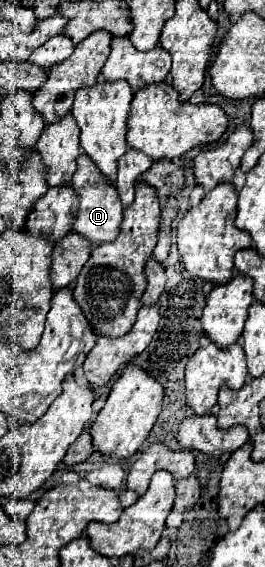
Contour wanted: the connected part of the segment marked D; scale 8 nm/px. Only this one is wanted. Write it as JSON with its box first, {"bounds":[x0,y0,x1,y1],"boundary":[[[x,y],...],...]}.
{"bounds":[72,156,122,246],"boundary":[[[80,156],[78,158],[78,168],[72,176],[72,188],[74,192],[80,196],[78,202],[78,214],[74,218],[72,224],[72,232],[84,236],[90,244],[98,246],[98,244],[106,244],[110,240],[116,240],[118,230],[120,230],[120,222],[122,222],[122,204],[118,198],[118,192],[114,186],[110,186],[98,172],[98,168],[92,164],[92,160],[88,160],[88,156]]]}

